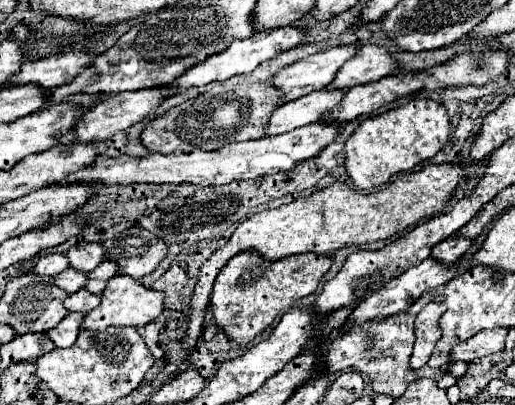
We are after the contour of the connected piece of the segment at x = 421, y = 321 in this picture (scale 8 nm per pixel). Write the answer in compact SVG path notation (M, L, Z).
M429 303L415 319L415 327L417 327L417 339L415 339L415 351L411 355L411 367L417 369L421 367L429 355L431 349L435 345L435 341L441 337L441 331L437 327L437 319L443 315L445 307L441 307L441 303Z

